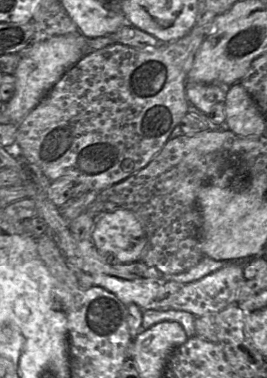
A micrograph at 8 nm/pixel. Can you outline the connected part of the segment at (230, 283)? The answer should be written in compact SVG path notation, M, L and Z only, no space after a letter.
M228 262L223 268L214 271L203 278L183 284L180 289L162 300L152 302L148 308L153 309L157 305L161 310L182 310L193 315L203 316L205 314L216 314L237 301L237 293L245 281L244 266L238 262Z

